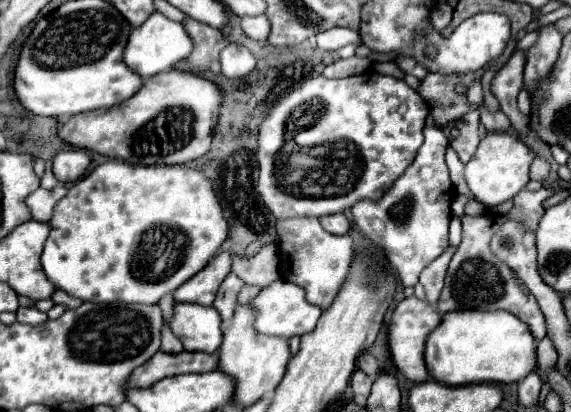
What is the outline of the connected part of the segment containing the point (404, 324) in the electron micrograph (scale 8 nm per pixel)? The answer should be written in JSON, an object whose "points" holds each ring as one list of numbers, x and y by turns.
{"points":[[412,296,412,298,404,298,392,312,390,320,386,322,388,350,390,350,392,362,412,382,424,382,428,378,428,370,424,364,424,342,426,342,426,336,432,332,432,328,436,328,436,324,440,324,440,318,442,316,436,312,436,308,432,304]]}

